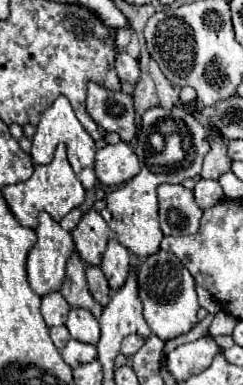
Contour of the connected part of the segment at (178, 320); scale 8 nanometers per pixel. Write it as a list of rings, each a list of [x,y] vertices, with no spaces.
[[[156,251],[154,255],[148,255],[140,267],[138,267],[138,295],[144,305],[144,319],[154,335],[158,335],[162,341],[180,337],[188,333],[196,323],[196,313],[200,309],[198,297],[196,297],[196,283],[190,271],[182,265],[182,261],[168,251]]]

